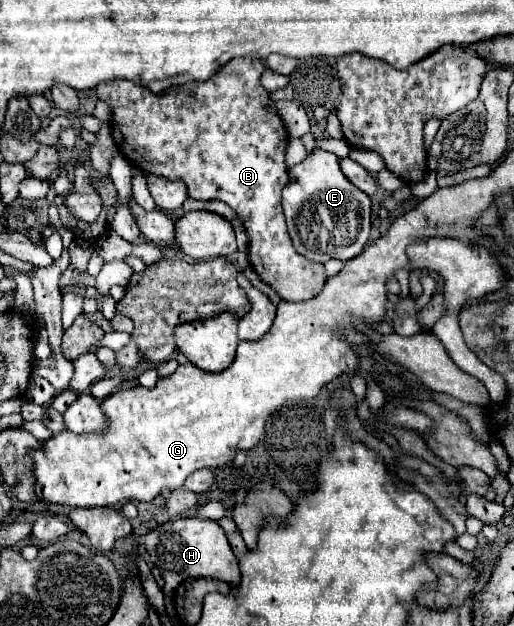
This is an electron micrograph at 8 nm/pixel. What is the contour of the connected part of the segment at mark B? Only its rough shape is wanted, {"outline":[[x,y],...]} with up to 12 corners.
{"outline":[[261,60],[161,94],[97,86],[123,156],[229,204],[283,300],[313,298],[281,210],[287,132]]}

